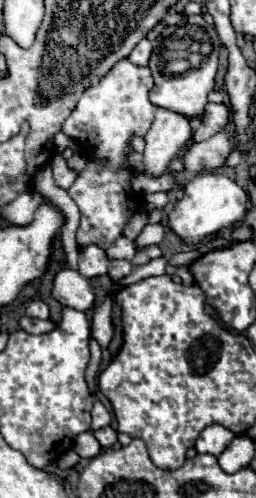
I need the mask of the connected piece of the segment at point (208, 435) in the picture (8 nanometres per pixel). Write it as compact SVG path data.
M208 425L196 441L196 451L198 453L210 453L210 455L218 457L234 437L236 435L228 429L224 429L222 425Z

